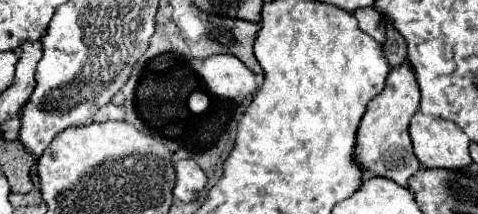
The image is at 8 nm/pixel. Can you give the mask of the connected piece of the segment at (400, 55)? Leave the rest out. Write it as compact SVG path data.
M387 23L387 41L383 43L383 53L385 53L385 59L389 61L391 67L397 67L405 61L407 57L407 47L405 47L405 41L403 37L393 29L391 23Z

